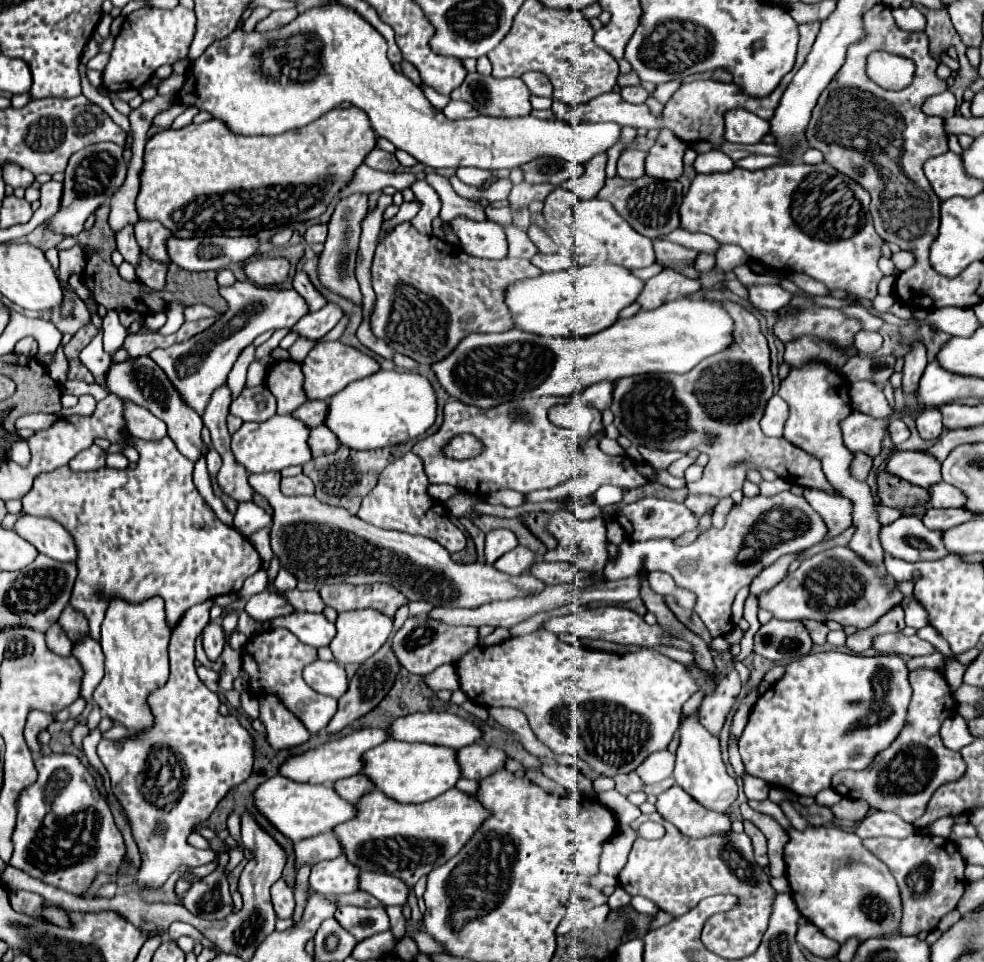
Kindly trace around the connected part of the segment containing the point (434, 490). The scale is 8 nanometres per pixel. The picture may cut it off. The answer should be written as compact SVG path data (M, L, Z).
M430 484L427 491L434 500L443 503L459 490L450 485Z

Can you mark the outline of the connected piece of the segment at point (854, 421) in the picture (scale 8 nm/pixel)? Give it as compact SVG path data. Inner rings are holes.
M852 412L842 422L844 444L850 452L864 452L868 456L878 456L882 452L882 440L886 434L890 418L876 420L862 412Z

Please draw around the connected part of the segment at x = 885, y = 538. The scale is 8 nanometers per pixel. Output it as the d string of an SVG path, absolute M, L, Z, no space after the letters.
M900 516L890 526L882 526L880 542L886 552L906 562L940 560L948 556L942 530L930 530L918 516Z

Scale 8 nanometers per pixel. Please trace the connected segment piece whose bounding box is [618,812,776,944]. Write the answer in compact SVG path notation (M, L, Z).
M658 812L642 814L630 826L638 830L640 824L646 820L662 824L666 828L666 834L660 840L636 838L628 862L618 874L620 886L632 896L642 894L644 898L652 900L660 910L672 916L686 914L702 898L714 894L734 894L740 900L738 906L742 914L758 918L758 944L760 944L762 934L768 926L768 918L772 914L776 892L770 886L770 876L764 872L764 868L756 866L750 838L746 834L734 834L734 832L716 834L712 838L698 838L698 840L684 838L684 834L680 834L670 822L664 822L664 818L660 818Z

